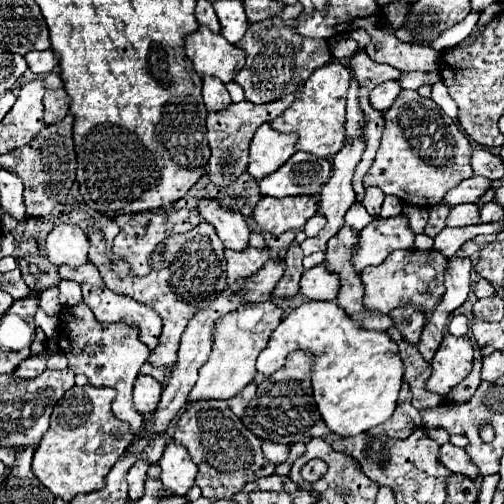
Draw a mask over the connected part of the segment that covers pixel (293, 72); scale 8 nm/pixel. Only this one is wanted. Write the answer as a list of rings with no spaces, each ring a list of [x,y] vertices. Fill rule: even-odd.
[[[280,16],[250,24],[238,46],[246,52],[246,66],[236,74],[234,80],[244,88],[246,100],[254,104],[274,102],[286,94],[294,94],[314,70],[332,60],[332,52],[326,40],[298,36],[294,30],[294,20]]]

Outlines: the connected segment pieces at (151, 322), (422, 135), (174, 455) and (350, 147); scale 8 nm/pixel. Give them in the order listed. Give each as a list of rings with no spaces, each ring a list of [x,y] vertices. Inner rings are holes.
[[[92,262],[72,270],[68,266],[60,266],[60,280],[74,280],[82,286],[82,296],[84,296],[84,302],[92,308],[94,316],[100,320],[100,322],[126,322],[130,326],[136,326],[140,330],[140,340],[152,350],[156,344],[158,344],[158,336],[160,336],[160,330],[162,330],[162,320],[160,316],[154,312],[154,308],[142,304],[142,302],[136,302],[134,298],[130,296],[120,296],[120,294],[114,294],[112,290],[106,288],[106,284],[102,282],[96,266]]]
[[[402,90],[384,116],[384,134],[376,158],[364,176],[364,186],[378,186],[384,194],[392,194],[406,204],[432,208],[450,188],[468,178],[470,140],[436,102],[422,98],[414,90]]]
[[[176,442],[168,444],[158,464],[162,468],[160,480],[164,488],[176,496],[186,496],[194,486],[194,476],[198,472],[198,466],[192,462],[186,448]]]
[[[352,74],[352,84],[350,84],[350,90],[348,90],[348,110],[346,110],[346,122],[344,122],[344,130],[346,130],[346,138],[344,138],[344,146],[342,150],[334,156],[332,160],[332,178],[328,180],[328,184],[324,184],[322,192],[320,192],[320,210],[322,214],[326,216],[326,226],[322,228],[322,232],[310,240],[304,240],[300,246],[304,250],[304,254],[312,254],[312,252],[318,252],[318,250],[324,250],[326,248],[326,242],[344,226],[344,214],[348,212],[348,208],[354,204],[356,200],[356,194],[354,194],[354,188],[352,188],[352,176],[354,176],[354,170],[362,158],[362,152],[366,150],[366,140],[364,140],[364,128],[366,128],[366,116],[358,104],[358,94],[360,94],[360,84],[356,82],[356,76]]]

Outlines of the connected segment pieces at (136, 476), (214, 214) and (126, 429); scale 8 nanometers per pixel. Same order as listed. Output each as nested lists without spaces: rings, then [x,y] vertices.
[[[136,460],[136,464],[130,468],[130,472],[128,472],[128,496],[130,496],[130,500],[138,500],[144,496],[144,478],[146,478],[148,466],[150,464],[146,460]]]
[[[202,200],[198,208],[200,208],[200,216],[204,216],[204,220],[216,228],[226,248],[242,252],[248,246],[250,230],[240,212],[226,210],[218,202],[212,202],[212,200]]]
[[[90,384],[72,386],[54,406],[50,428],[34,452],[32,470],[56,498],[70,502],[76,494],[100,490],[104,476],[132,444],[134,436],[130,426],[110,410],[114,396],[114,388],[94,388]]]

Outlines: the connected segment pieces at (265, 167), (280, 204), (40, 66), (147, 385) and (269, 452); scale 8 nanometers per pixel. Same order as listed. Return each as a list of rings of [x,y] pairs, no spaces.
[[[262,124],[250,142],[250,162],[246,172],[254,180],[262,180],[268,172],[276,172],[296,152],[294,144],[294,134],[282,134],[272,130],[270,124]]]
[[[290,196],[290,198],[260,198],[252,216],[264,232],[274,236],[288,230],[302,228],[308,218],[318,210],[314,196]]]
[[[42,50],[42,52],[28,52],[24,54],[26,62],[28,62],[28,68],[34,72],[34,74],[48,74],[56,68],[58,60],[56,56],[52,54],[52,50]]]
[[[140,374],[134,384],[134,408],[144,416],[152,416],[154,408],[158,408],[162,394],[162,384],[156,382],[152,376]]]
[[[262,440],[262,452],[274,464],[282,464],[290,456],[290,448],[286,444],[274,444],[270,440]]]

